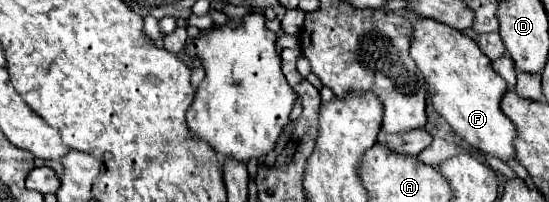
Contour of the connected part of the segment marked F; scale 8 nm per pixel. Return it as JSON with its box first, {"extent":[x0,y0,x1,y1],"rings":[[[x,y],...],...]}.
{"extent":[410,19,514,161],"rings":[[[416,19],[412,23],[410,55],[424,75],[434,109],[470,147],[496,155],[502,161],[514,157],[514,123],[500,111],[500,101],[508,89],[506,81],[494,73],[490,59],[470,35],[434,19]]]}

